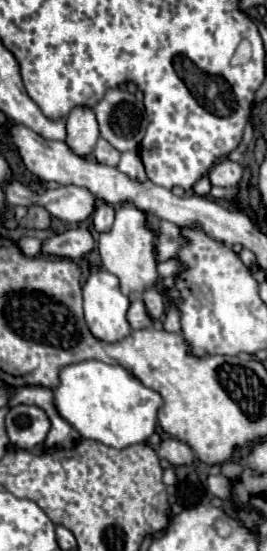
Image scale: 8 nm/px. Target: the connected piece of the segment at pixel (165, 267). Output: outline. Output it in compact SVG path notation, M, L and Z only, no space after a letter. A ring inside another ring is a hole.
M158 261L156 263L156 269L158 269L158 275L164 277L164 279L172 279L176 273L178 273L178 263L176 261Z

